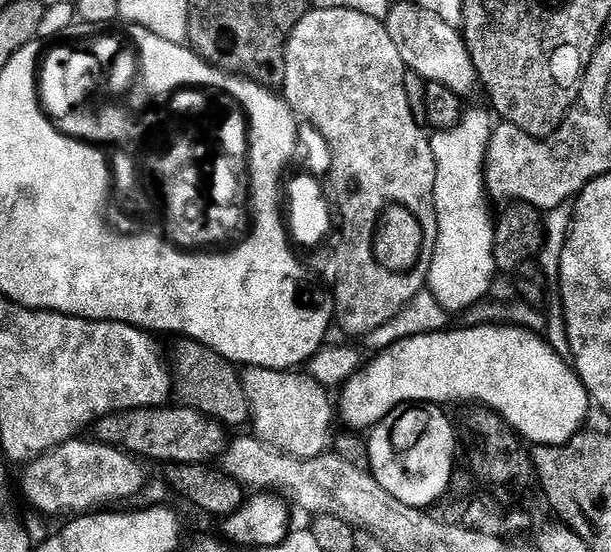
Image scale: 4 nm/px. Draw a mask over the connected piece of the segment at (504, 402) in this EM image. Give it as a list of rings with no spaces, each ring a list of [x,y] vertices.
[[[473,323],[470,326],[470,329],[449,327],[442,332],[415,335],[378,352],[370,365],[368,362],[348,384],[340,386],[340,420],[342,417],[350,430],[369,431],[391,410],[410,403],[450,407],[474,401],[474,406],[499,413],[518,435],[534,446],[565,445],[586,428],[589,405],[591,409],[590,395],[576,370],[555,353],[544,336],[509,323]]]

